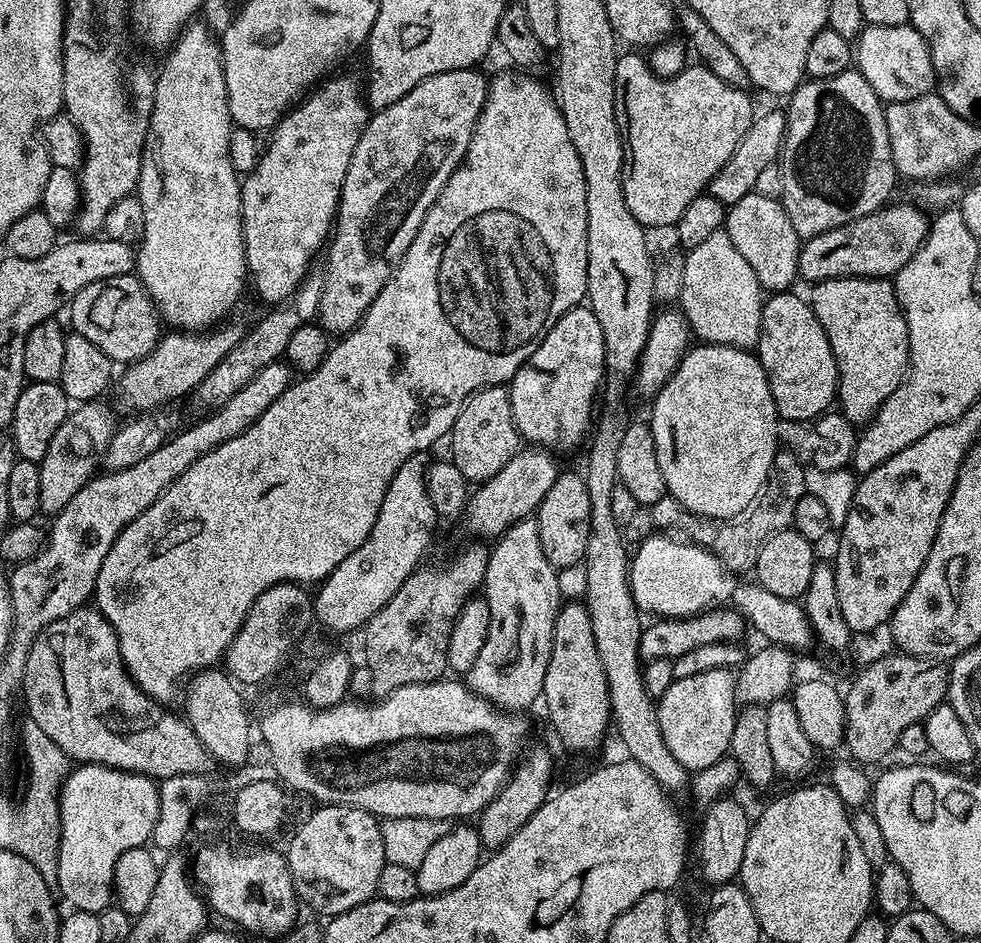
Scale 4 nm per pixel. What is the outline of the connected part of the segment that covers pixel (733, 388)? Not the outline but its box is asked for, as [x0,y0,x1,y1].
[651,343,778,520]

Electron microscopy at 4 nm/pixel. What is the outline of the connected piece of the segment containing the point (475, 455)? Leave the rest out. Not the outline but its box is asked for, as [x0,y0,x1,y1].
[450,387,522,482]

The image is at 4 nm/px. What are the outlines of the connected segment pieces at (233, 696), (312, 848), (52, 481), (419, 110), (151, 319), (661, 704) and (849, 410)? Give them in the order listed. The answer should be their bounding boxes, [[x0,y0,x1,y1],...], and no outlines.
[[184,670,254,765],[286,804,386,918],[38,402,118,518],[318,70,488,332],[67,274,162,366],[656,668,737,774],[810,276,908,425]]

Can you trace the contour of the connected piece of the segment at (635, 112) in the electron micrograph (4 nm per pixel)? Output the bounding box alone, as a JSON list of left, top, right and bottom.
[616,54,754,229]

